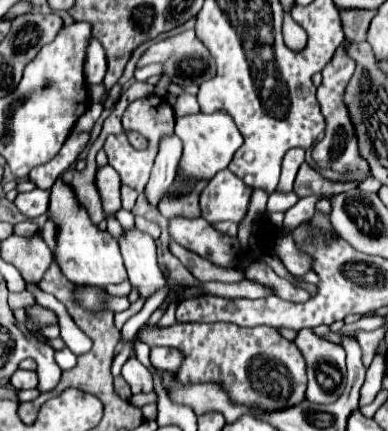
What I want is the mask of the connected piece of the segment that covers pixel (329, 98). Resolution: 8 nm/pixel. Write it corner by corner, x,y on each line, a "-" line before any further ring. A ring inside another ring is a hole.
339,47
335,51
331,63
323,69
323,83
317,89
317,101
321,105
321,113
325,117
327,129
325,129
323,139
313,147
313,159
315,159
315,163
319,167
333,169
333,171
337,171
341,175
361,173
363,177
371,177
369,163
361,157
359,143
357,143
357,133
355,133
355,125
353,125
351,115
349,115
349,109
345,105
345,89
347,89
353,73
355,73
355,67
357,67
357,63
351,57
347,57
347,53
343,53
343,49

